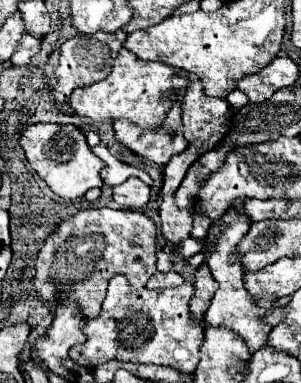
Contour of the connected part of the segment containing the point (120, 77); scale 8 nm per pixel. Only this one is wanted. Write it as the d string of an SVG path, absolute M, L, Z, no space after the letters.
M121 49L113 63L111 73L103 81L97 81L87 87L77 87L71 93L69 105L77 115L89 117L93 121L123 117L137 125L153 127L153 125L159 125L165 119L165 113L169 111L171 101L161 99L161 93L165 93L169 89L185 91L185 79L177 77L173 67L157 63L157 61L141 61L131 51Z

